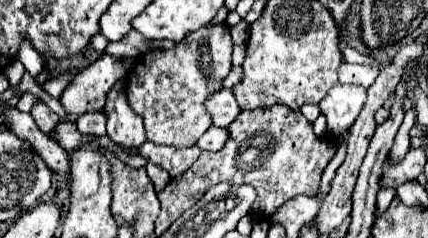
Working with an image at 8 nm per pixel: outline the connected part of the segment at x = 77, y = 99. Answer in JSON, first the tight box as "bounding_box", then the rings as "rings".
{"bounding_box":[59,54,125,122],"rings":[[[107,54],[83,68],[59,98],[67,114],[65,122],[77,122],[77,118],[87,112],[101,112],[107,90],[125,74],[123,60]]]}

